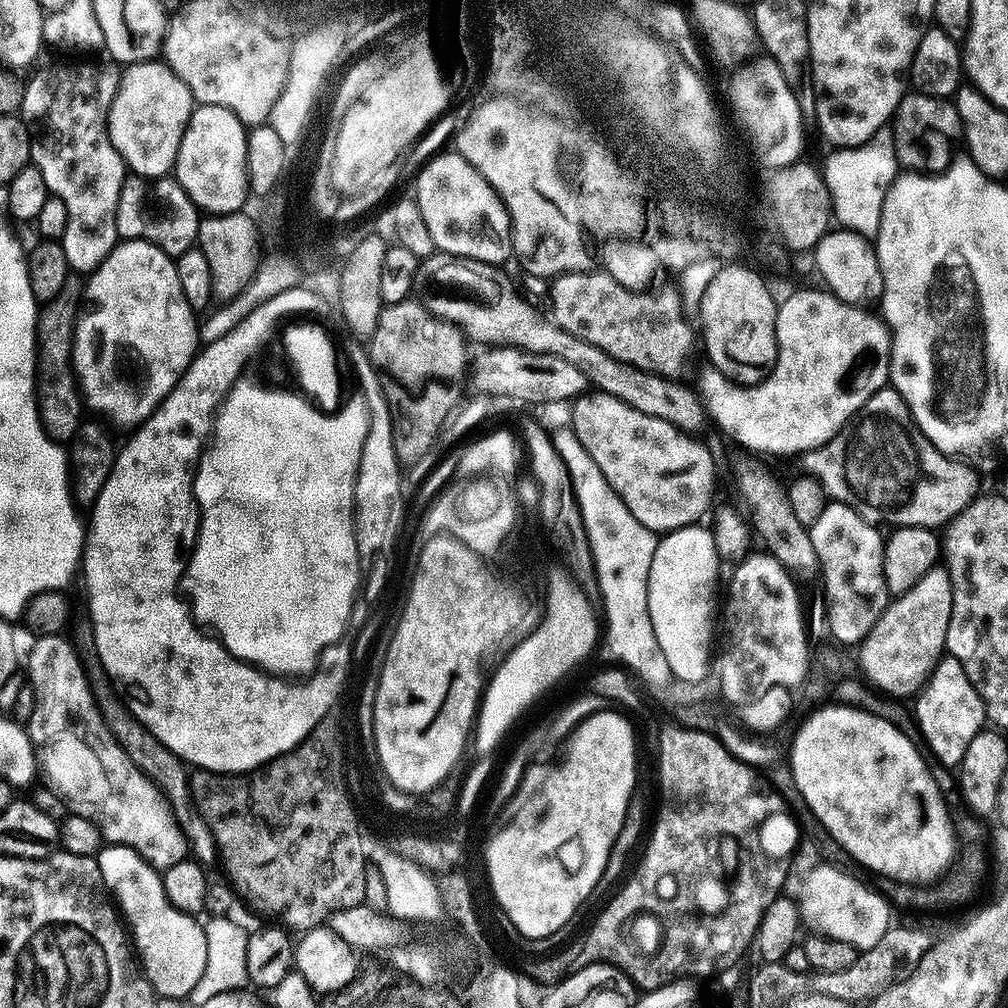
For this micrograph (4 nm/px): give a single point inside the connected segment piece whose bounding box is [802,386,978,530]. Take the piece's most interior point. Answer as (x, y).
(880, 464)

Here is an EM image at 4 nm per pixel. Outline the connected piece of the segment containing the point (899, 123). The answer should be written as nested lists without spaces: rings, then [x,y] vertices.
[[[909,91],[894,117],[894,139],[899,167],[921,174],[935,174],[944,171],[954,159],[952,140],[959,141],[964,135],[964,123],[955,103],[942,96],[928,96],[925,92]]]

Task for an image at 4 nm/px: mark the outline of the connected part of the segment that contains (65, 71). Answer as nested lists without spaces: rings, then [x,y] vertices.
[[[115,63],[108,64],[52,64],[49,68],[44,68],[41,72],[33,71],[32,77],[26,80],[24,84],[24,97],[20,103],[19,115],[23,116],[29,132],[32,133],[32,158],[30,163],[38,170],[42,170],[42,178],[46,178],[46,186],[49,193],[57,196],[62,202],[62,206],[66,206],[66,214],[68,221],[66,222],[66,234],[63,238],[63,246],[66,250],[66,262],[69,269],[76,274],[90,274],[108,257],[110,250],[116,247],[118,237],[116,235],[116,211],[118,210],[118,198],[120,191],[126,179],[126,165],[124,159],[118,154],[118,150],[114,150],[114,146],[110,142],[110,134],[108,133],[108,111],[116,97],[116,88],[120,85],[121,69]]]

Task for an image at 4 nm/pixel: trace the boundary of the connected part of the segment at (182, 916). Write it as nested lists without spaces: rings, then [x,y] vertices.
[[[178,909],[164,912],[164,916],[152,916],[152,920],[156,920],[156,932],[152,932],[152,940],[144,940],[144,948],[137,951],[141,969],[159,997],[185,999],[206,968],[204,927],[191,913]]]

